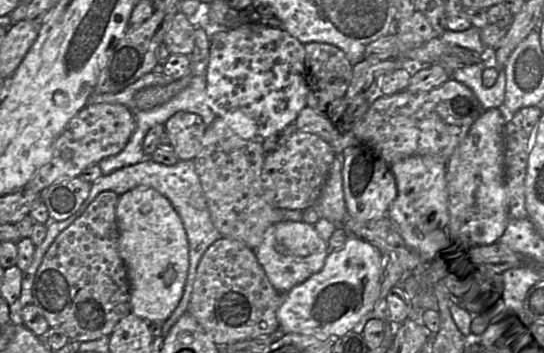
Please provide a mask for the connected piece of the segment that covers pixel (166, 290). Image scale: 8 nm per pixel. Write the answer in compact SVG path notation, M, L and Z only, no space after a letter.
M148 187L119 196L116 220L118 253L129 281L130 311L148 323L163 323L178 306L188 273L188 241L182 221L167 198Z

